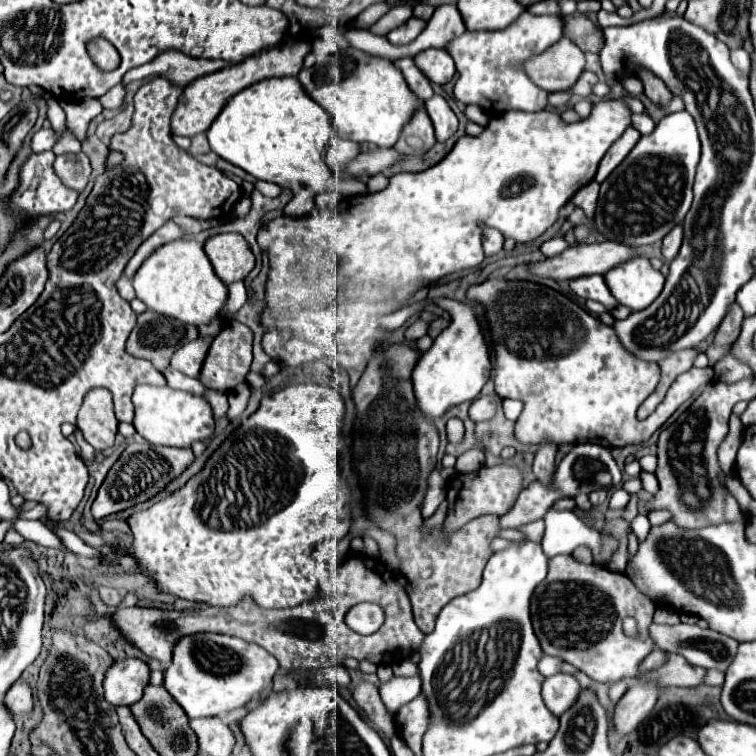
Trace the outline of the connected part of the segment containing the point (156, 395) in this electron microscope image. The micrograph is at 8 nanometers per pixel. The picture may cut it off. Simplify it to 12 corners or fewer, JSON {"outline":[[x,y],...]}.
{"outline":[[137,386],[135,430],[191,448],[215,432],[207,400]]}

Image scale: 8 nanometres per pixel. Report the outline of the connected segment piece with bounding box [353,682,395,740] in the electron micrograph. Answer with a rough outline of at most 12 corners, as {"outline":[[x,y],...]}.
{"outline":[[371,682],[353,690],[357,706],[391,740],[393,714]]}

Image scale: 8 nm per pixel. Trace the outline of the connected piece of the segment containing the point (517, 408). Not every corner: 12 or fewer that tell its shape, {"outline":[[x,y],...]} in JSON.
{"outline":[[503,400],[503,412],[516,421],[523,410],[519,400]]}

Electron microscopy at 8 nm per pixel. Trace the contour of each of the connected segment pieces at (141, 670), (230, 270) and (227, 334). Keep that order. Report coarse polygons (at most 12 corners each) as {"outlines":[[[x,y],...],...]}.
{"outlines":[[[139,658],[113,662],[103,688],[113,706],[143,698],[151,670]],[[241,234],[203,248],[225,284],[245,280],[255,256]],[[233,320],[211,342],[199,380],[231,392],[251,368],[251,330]]]}

